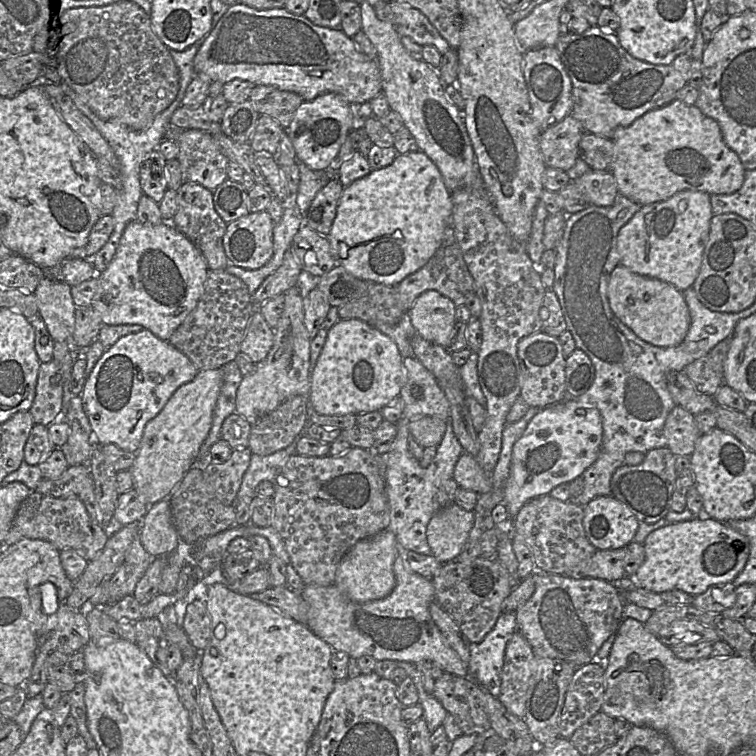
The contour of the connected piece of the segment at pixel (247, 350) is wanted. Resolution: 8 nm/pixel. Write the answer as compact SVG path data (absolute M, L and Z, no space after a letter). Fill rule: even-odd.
M252 313L245 336L240 345L240 353L246 355L253 363L263 360L273 345L274 329L265 321L262 314Z

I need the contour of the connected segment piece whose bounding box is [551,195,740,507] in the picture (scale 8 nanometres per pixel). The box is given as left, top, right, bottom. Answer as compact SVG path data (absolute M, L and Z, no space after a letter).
M618 195L610 207L590 205L583 211L567 215L562 239L556 251L556 262L553 268L555 280L552 291L557 295L567 330L572 334L576 348L582 350L592 361L595 369L595 379L590 388L581 396L573 398L579 403L598 409L602 419L603 436L599 456L588 467L582 478L584 490L577 499L570 502L585 507L591 500L599 496L611 496L610 481L617 468L624 464L625 455L629 452L647 453L652 449L667 447L664 436L664 425L670 411L676 406L666 384L666 376L670 371L682 371L687 365L707 354L720 342L731 338L739 322L738 313L722 313L711 311L697 298L693 287L683 293L688 306L691 323L683 342L674 347L658 347L642 341L612 312L607 287L612 271L620 265L617 252L617 237L620 229L641 209L625 196Z

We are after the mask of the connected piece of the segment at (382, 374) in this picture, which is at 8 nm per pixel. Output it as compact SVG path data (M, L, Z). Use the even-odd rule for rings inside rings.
M340 319L328 331L310 374L309 402L322 415L359 415L381 410L400 396L406 368L396 343L360 319Z

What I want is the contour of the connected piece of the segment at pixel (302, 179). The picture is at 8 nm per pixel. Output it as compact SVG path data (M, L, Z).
M296 157L299 171L299 185L296 193L295 207L304 217L312 200L331 178L335 176L335 166L329 170L312 170Z

